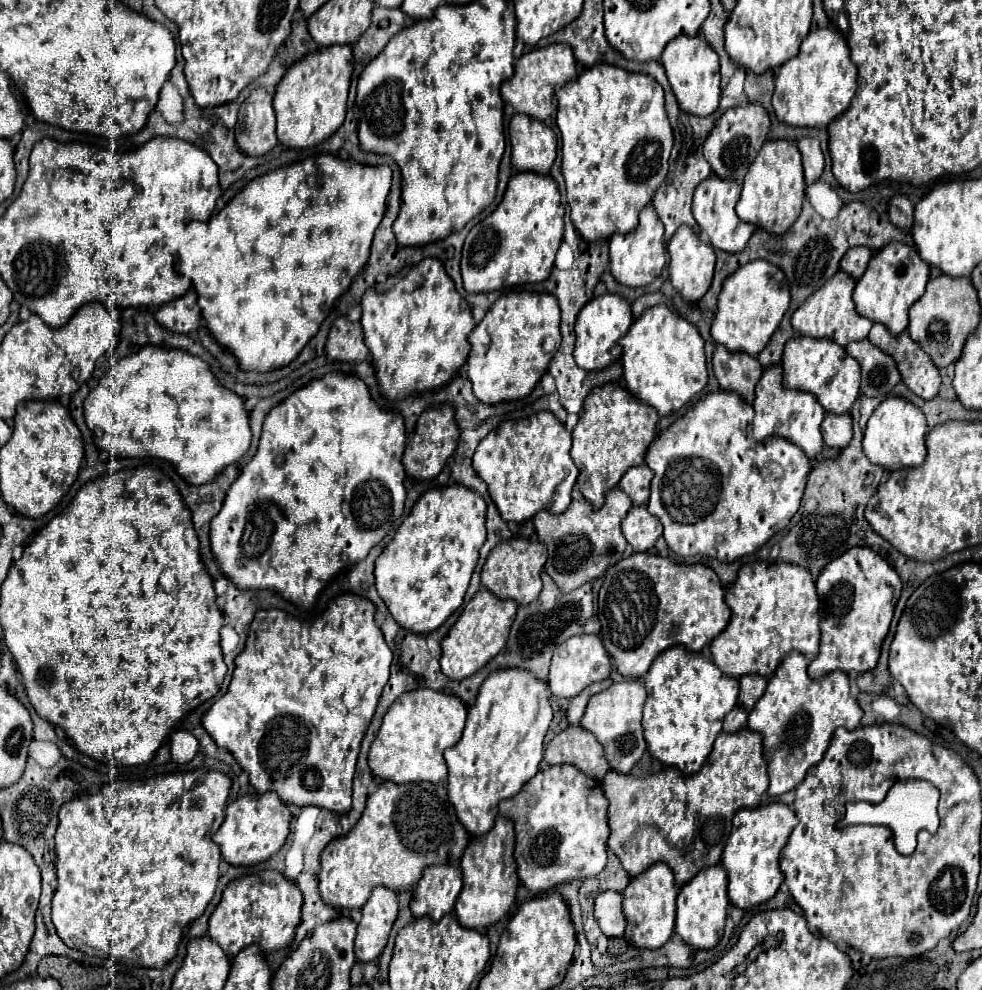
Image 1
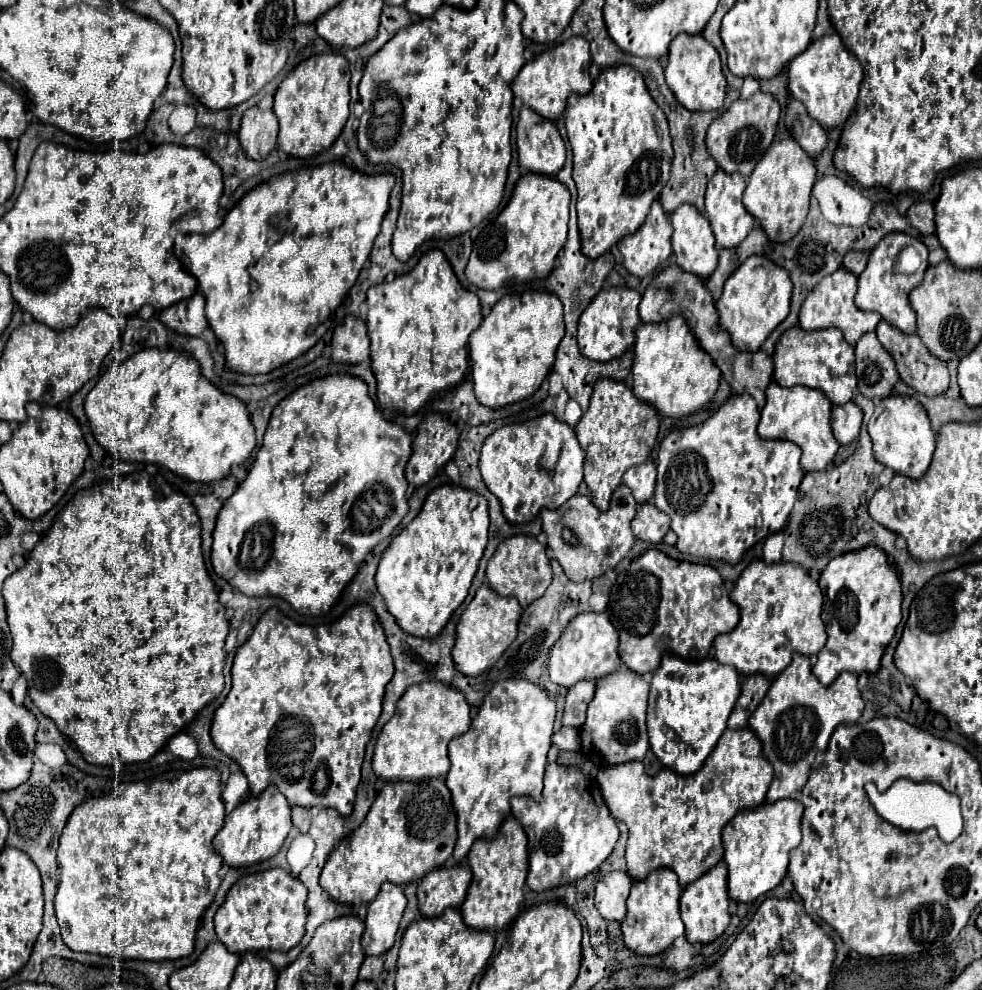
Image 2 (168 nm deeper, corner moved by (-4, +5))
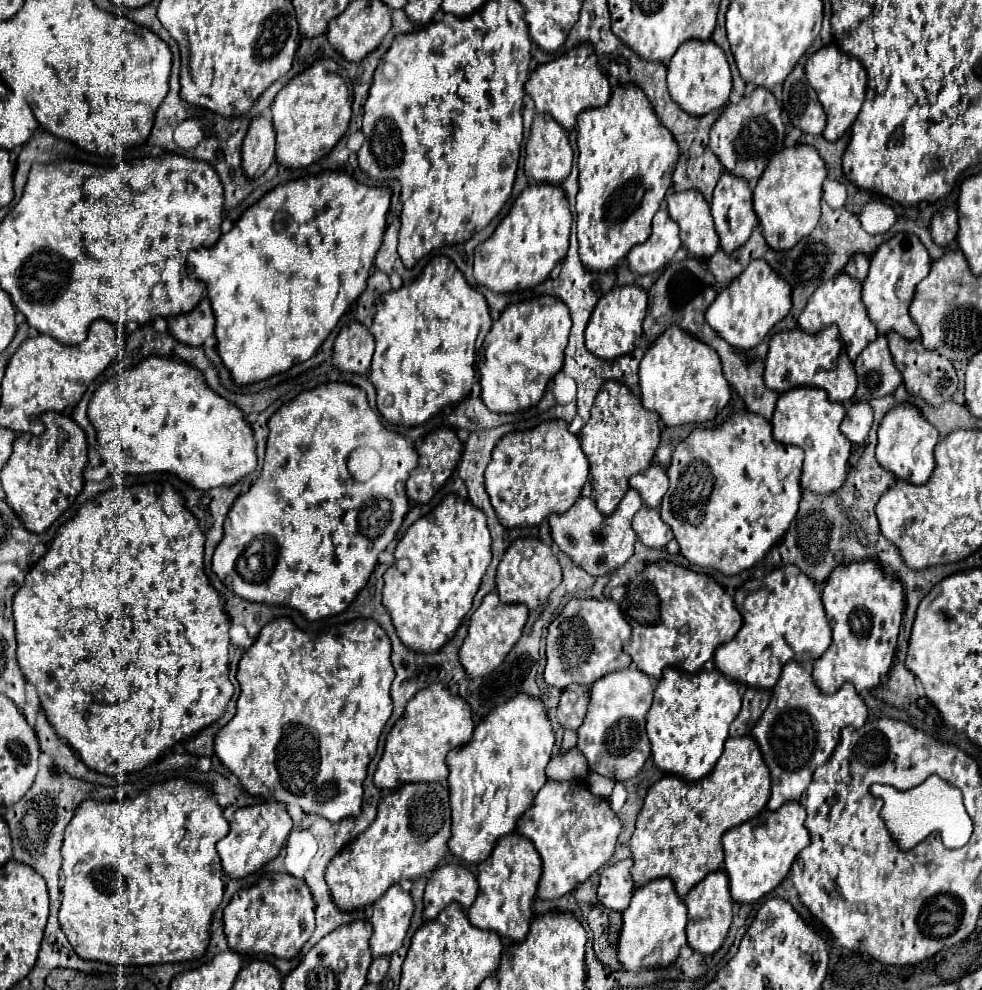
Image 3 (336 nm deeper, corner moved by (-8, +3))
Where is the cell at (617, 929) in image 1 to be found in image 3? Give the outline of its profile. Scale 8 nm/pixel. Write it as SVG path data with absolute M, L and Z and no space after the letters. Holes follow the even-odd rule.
M627 858L627 860L613 864L613 866L607 866L601 872L597 898L607 910L623 912L629 906L631 894L633 894L633 888L635 888L631 874L629 874L631 866L633 866L633 860Z

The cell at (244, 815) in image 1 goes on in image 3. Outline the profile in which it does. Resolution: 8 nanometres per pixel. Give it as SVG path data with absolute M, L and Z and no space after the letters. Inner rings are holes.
M273 800L257 806L239 808L233 816L229 834L217 842L217 852L225 874L229 874L231 878L243 878L251 872L257 872L261 866L271 862L281 852L291 828L293 828L293 820L287 814L283 802Z

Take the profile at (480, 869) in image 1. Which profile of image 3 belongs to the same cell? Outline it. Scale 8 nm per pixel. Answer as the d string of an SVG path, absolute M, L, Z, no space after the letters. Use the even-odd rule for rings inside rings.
M517 832L503 836L493 848L491 856L479 864L479 894L467 912L469 922L479 930L491 930L511 940L523 940L533 918L531 904L535 900L539 876L541 858L533 844Z

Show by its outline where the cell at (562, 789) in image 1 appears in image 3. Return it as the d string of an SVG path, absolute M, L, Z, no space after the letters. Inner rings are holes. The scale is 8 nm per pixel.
M549 778L537 792L533 806L519 818L517 832L535 844L543 860L537 896L553 900L573 892L609 862L617 836L621 834L621 820L605 798L591 794L587 782Z

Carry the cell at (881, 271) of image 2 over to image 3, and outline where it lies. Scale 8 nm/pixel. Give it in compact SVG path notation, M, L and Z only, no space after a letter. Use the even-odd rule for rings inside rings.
M899 232L875 250L875 254L871 256L869 274L863 282L861 298L869 318L877 324L879 334L887 334L893 330L909 340L919 338L919 328L909 316L909 304L913 300L917 284L929 274L929 268L931 268L931 256L915 234Z

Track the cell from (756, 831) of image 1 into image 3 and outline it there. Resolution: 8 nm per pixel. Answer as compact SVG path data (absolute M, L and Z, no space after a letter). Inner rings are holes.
M789 802L775 812L765 808L753 820L725 832L723 870L729 876L731 896L737 904L757 902L783 882L783 878L791 870L795 856L809 846L809 832L803 826L803 822L805 822L805 808L799 802Z

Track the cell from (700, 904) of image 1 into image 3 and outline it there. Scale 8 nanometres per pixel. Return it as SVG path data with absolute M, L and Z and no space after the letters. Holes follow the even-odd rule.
M715 870L707 874L687 896L685 904L689 910L689 922L687 922L687 944L701 954L713 954L721 948L729 926L733 922L733 898L729 892L729 876L723 870Z

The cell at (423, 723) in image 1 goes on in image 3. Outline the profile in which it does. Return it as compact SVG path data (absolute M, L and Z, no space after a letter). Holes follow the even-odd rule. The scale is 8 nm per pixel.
M431 684L419 690L403 716L395 722L385 740L383 758L377 764L373 782L377 788L395 788L405 782L445 782L449 768L445 756L459 744L467 744L473 732L471 706L461 696L451 694L443 684Z

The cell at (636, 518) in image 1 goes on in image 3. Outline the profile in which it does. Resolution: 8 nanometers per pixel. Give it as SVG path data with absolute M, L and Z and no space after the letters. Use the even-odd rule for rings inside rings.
M643 506L635 514L633 528L637 532L637 538L649 548L663 548L669 540L673 540L673 530L661 520L659 510L649 506Z

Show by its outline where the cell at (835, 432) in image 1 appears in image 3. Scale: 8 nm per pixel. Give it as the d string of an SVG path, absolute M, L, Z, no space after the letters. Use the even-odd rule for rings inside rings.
M853 402L841 422L841 432L853 442L863 444L873 424L873 408L867 402Z

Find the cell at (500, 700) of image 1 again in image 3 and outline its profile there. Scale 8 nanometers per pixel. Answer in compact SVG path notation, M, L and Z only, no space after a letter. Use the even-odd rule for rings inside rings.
M517 692L517 696L493 708L479 722L465 746L457 746L447 754L453 816L449 848L459 860L471 864L485 860L493 844L515 830L519 816L531 808L533 798L547 780L545 766L551 760L553 746L555 732L543 702Z

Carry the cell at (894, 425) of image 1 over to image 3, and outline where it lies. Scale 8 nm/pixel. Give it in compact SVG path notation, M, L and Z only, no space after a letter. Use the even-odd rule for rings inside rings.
M897 404L893 406L881 420L877 430L879 442L877 442L877 462L885 466L889 472L893 472L897 478L907 480L911 484L925 484L933 470L935 470L935 458L933 450L939 442L939 432L933 428L921 414L921 410L913 404Z

